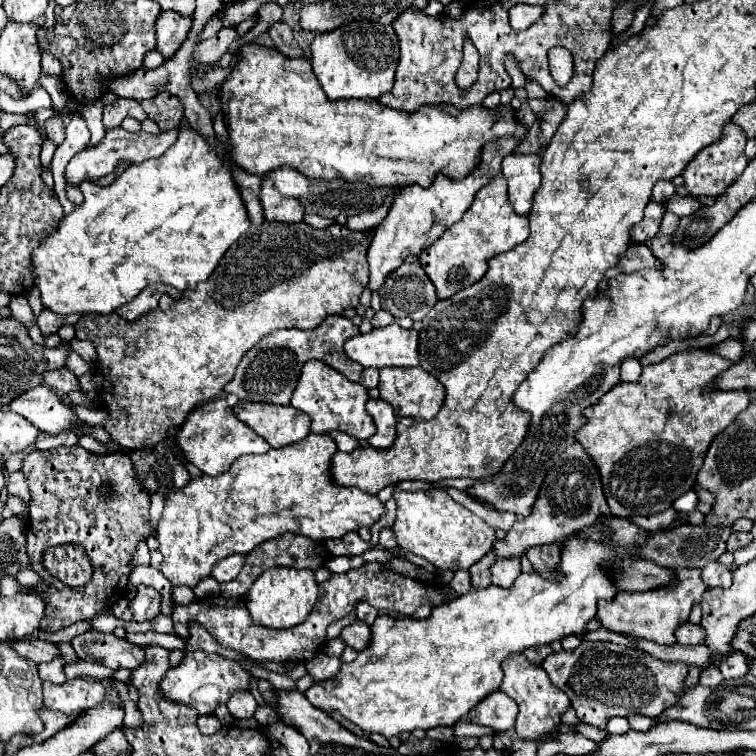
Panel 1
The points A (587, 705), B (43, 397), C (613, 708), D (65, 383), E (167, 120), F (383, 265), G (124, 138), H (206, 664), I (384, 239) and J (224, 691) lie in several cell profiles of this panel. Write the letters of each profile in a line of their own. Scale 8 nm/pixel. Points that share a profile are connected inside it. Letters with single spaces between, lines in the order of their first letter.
A C
B
D
E
F I
G
H J

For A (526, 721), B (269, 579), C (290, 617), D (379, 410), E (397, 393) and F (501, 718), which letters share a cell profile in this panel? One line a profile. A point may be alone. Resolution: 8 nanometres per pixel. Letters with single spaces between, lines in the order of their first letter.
A
B C
D
E
F

